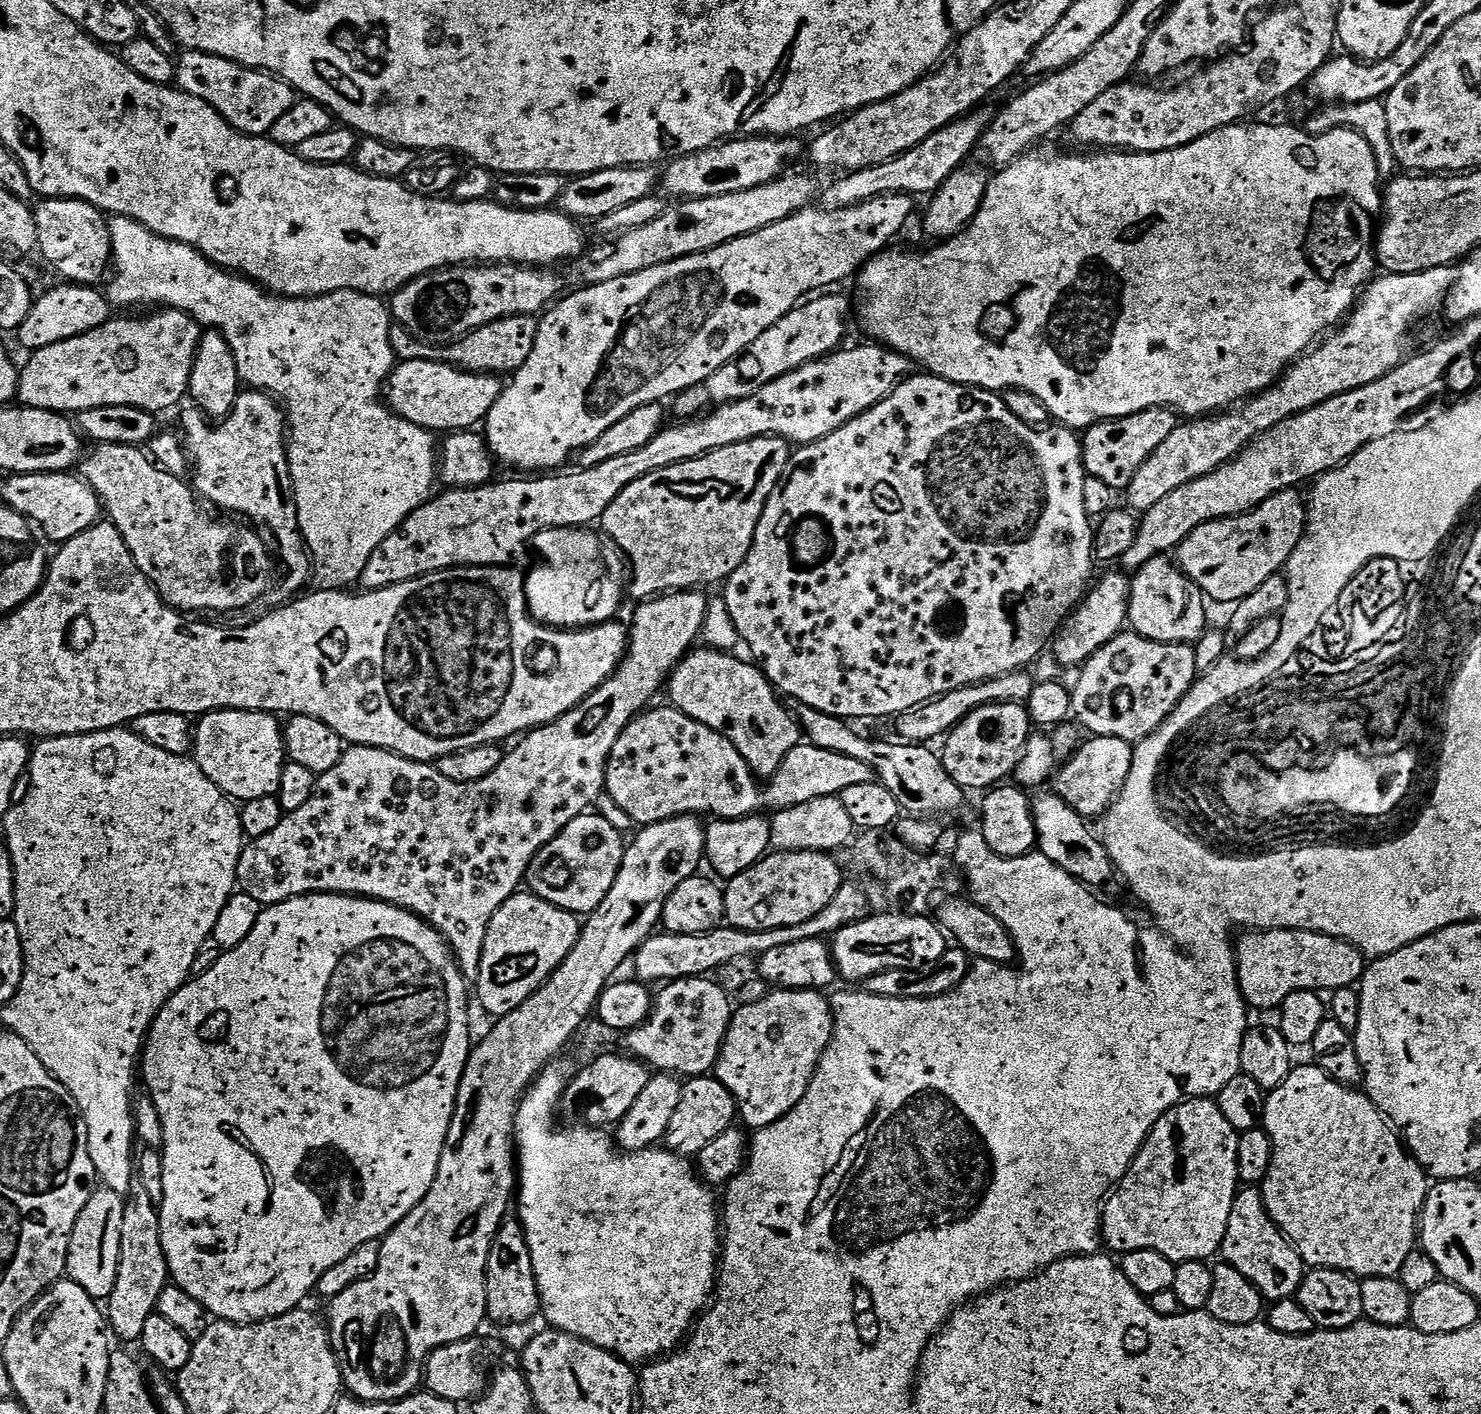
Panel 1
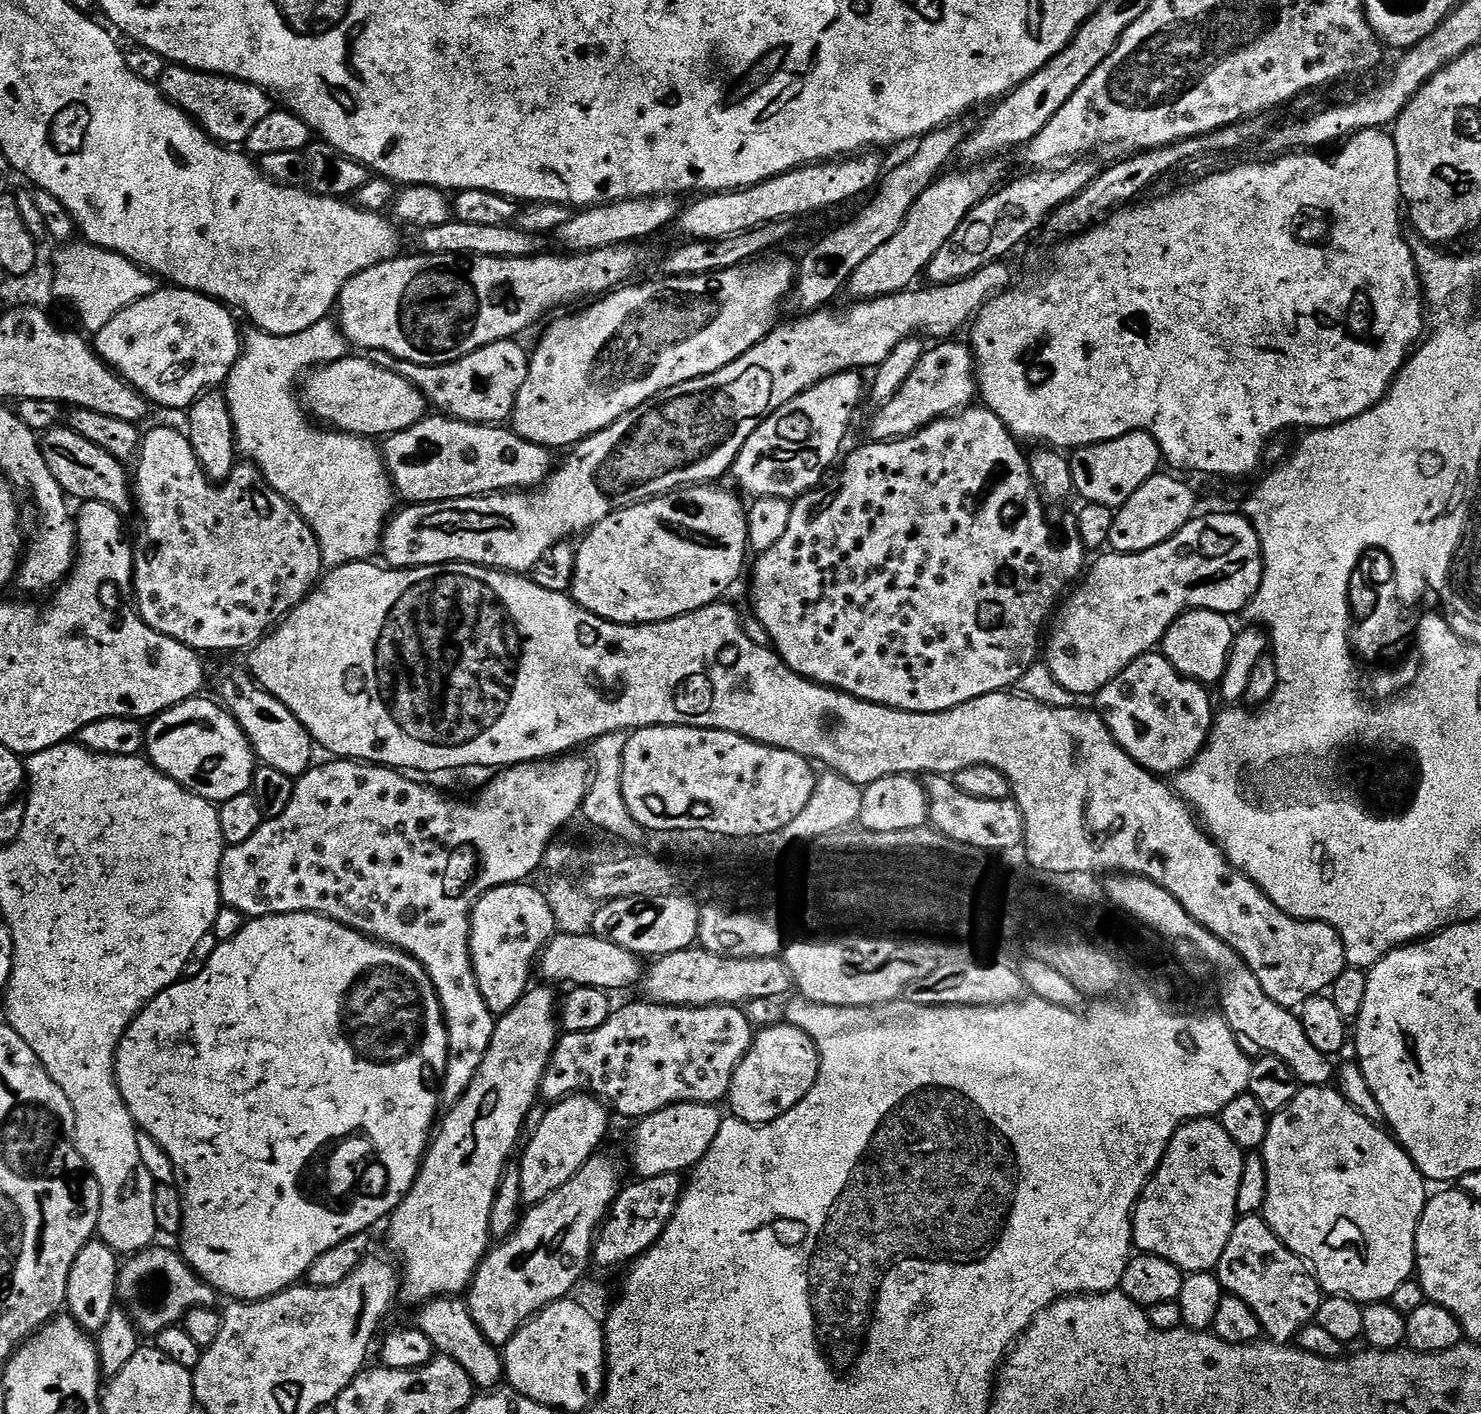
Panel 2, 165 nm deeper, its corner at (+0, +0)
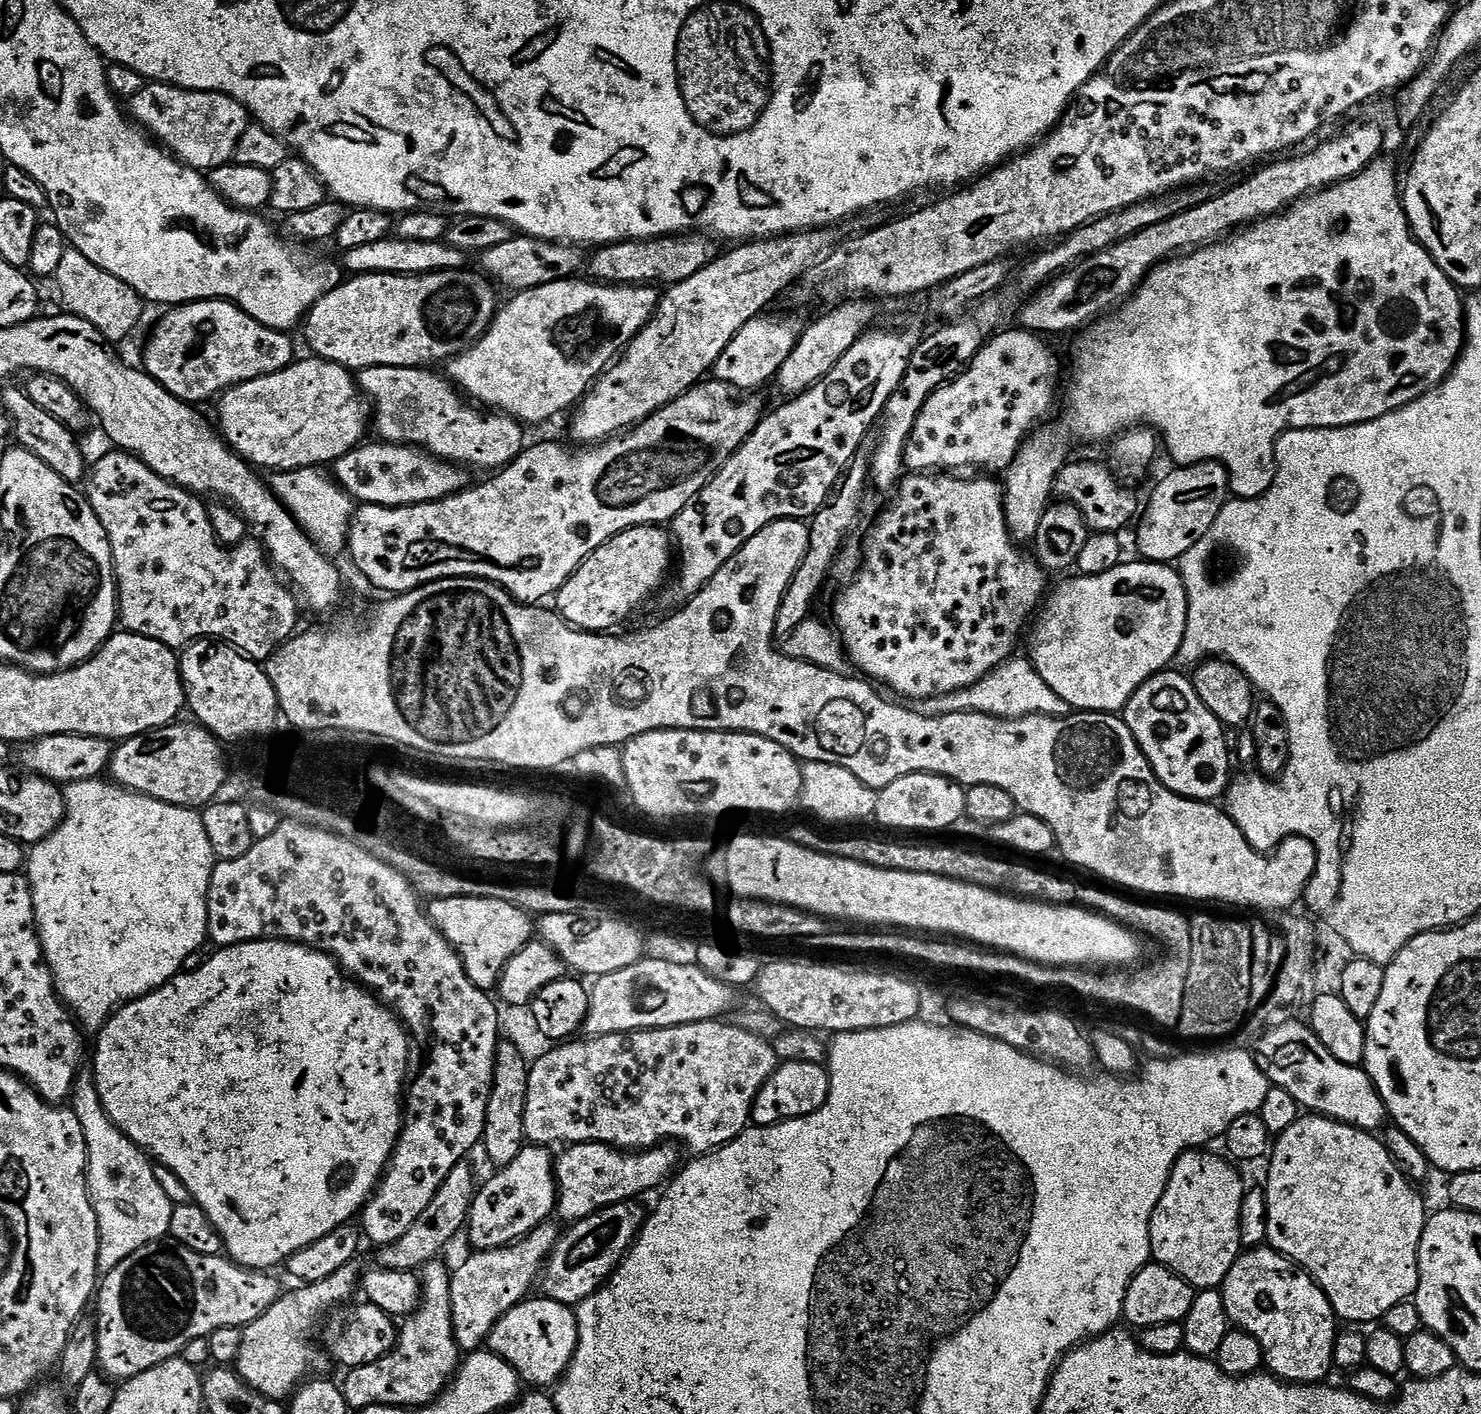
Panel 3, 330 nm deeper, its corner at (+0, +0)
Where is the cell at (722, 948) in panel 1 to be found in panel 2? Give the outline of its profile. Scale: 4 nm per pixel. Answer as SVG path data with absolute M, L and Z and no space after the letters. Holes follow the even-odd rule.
M561 931L544 945L544 950L538 957L538 976L544 979L541 981L547 982L552 986L568 984L567 986L578 988L613 990L612 988L628 988L631 984L639 985L646 972L646 968L643 968L640 963L642 963L640 956L632 953L630 950L623 949L622 946L616 945L615 942L600 934L579 936L578 934Z

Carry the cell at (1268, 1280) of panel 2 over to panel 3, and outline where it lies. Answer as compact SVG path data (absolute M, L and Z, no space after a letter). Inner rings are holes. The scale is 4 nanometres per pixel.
M1271 1246L1249 1248L1230 1266L1222 1291L1229 1321L1258 1338L1271 1375L1289 1384L1319 1384L1329 1379L1338 1317L1326 1294L1300 1265Z

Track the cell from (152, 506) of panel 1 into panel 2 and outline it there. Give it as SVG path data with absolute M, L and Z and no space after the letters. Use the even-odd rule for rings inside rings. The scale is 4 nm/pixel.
M57 426L43 433L42 447L46 466L58 478L65 493L77 496L77 501L93 500L106 502L106 506L117 510L124 510L128 500L130 504L130 476L124 473L125 465L115 460L102 446L94 446L94 442L86 442L82 434L73 432L71 427ZM73 492L73 493L72 493Z

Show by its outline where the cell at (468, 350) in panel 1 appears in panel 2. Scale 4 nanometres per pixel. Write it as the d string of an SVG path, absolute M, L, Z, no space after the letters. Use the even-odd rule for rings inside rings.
M516 338L499 340L490 346L482 346L482 350L474 350L474 354L456 360L453 364L426 366L383 354L377 355L375 362L378 366L397 372L402 378L414 382L414 386L418 386L420 392L427 396L429 405L437 413L471 424L500 426L511 421L516 399L528 377L530 352L520 342Z

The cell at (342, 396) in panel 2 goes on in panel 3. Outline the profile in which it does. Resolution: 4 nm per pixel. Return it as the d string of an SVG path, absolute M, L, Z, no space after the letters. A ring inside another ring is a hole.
M319 358L311 359L297 359L269 376L243 380L219 397L219 431L227 440L228 447L257 469L293 472L299 468L332 466L338 458L359 448L367 437L364 435L370 432L370 404L360 391L357 377L340 364Z

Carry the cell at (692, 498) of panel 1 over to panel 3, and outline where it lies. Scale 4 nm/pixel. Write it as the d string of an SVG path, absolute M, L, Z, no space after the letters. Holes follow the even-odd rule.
M647 524L641 528L627 528L622 534L607 540L594 554L590 554L578 566L578 570L556 591L555 611L561 618L582 632L611 633L623 620L628 620L660 587L668 576L668 567L674 564L674 545L663 527Z

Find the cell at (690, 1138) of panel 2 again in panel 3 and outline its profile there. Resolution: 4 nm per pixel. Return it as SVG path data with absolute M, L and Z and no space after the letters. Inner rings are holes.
M665 1142L655 1148L640 1151L621 1151L612 1148L608 1144L574 1144L563 1149L561 1156L555 1157L556 1165L556 1211L557 1217L568 1220L564 1222L575 1222L585 1220L590 1214L594 1214L600 1208L611 1204L623 1204L635 1201L636 1196L648 1192L651 1188L667 1185L670 1177L677 1171L676 1164L677 1145L672 1142Z

